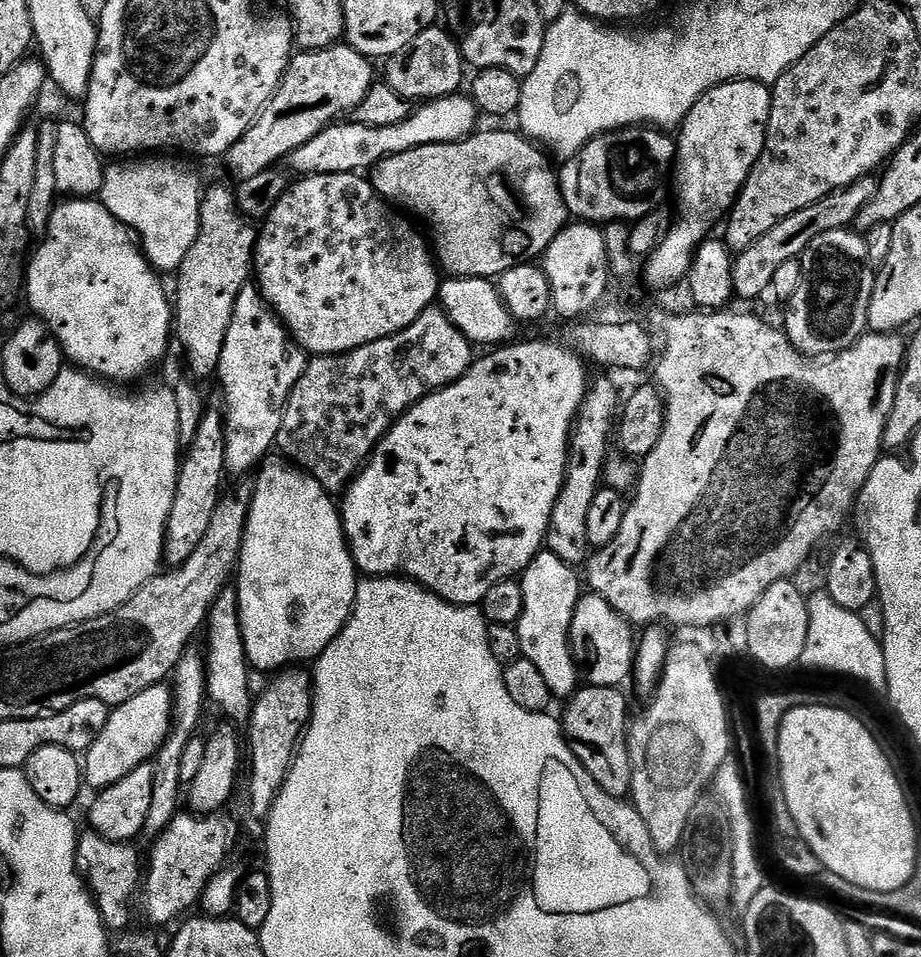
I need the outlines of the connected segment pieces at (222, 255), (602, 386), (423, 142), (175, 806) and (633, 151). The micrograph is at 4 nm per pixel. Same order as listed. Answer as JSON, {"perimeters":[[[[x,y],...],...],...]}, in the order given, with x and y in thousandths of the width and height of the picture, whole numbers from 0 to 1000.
{"perimeters":[[[[251,195],[225,197],[218,204],[215,249],[193,281],[191,309],[189,305],[189,355],[195,358],[214,398],[231,396],[238,388],[245,345],[254,332],[254,316],[276,284],[279,246],[279,235],[261,222]]],[[[644,396],[634,414],[634,423],[625,432],[625,442],[621,444],[621,455],[617,461],[617,492],[612,494],[612,507],[606,516],[606,525],[602,525],[602,537],[597,537],[593,573],[610,583],[610,587],[622,591],[638,588],[643,567],[636,544],[641,529],[645,526],[645,516],[649,516],[656,502],[656,486],[662,480],[660,459],[666,459],[674,422],[675,414],[669,411],[662,398]]],[[[496,98],[448,112],[447,118],[429,132],[393,132],[381,127],[366,127],[350,136],[350,140],[337,144],[332,153],[324,153],[324,157],[313,162],[311,171],[318,181],[326,180],[321,182],[327,185],[372,180],[391,182],[403,178],[412,167],[420,163],[436,161],[454,153],[492,150],[506,145],[518,137],[517,121],[519,122],[519,114],[511,99]]],[[[206,675],[194,690],[187,705],[187,761],[182,765],[181,773],[169,787],[165,799],[167,807],[166,833],[164,834],[162,850],[159,851],[159,860],[155,873],[167,878],[178,869],[180,863],[194,850],[194,840],[198,840],[197,798],[202,776],[214,766],[214,761],[220,746],[221,736],[225,737],[225,693],[220,682]]],[[[687,132],[685,134],[671,134],[667,138],[655,138],[651,142],[647,142],[636,153],[632,153],[632,157],[628,157],[617,167],[611,168],[610,175],[606,180],[608,197],[610,199],[610,207],[615,211],[618,223],[626,231],[642,232],[648,236],[655,236],[666,232],[689,232],[696,230],[701,224],[713,220],[718,216],[717,213],[721,209],[721,204],[727,201],[727,181],[731,179],[734,169],[734,146],[731,145],[724,137],[718,136],[711,132]]]]}

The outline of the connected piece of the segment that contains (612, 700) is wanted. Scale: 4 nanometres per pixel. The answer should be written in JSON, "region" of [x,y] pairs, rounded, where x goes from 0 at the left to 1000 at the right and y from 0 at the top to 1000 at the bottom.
{"region":[[[631,717],[616,732],[617,741],[610,747],[612,771],[619,784],[636,800],[641,813],[658,830],[681,833],[686,827],[684,784],[682,783],[682,731],[673,719],[654,717]]]}

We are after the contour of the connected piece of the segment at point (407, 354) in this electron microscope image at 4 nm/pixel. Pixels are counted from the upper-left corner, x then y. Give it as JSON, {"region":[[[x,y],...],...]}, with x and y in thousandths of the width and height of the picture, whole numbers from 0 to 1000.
{"region":[[[477,320],[464,322],[458,329],[451,334],[444,343],[439,343],[434,347],[428,348],[414,355],[402,357],[392,364],[385,364],[379,368],[369,368],[365,372],[339,372],[330,381],[330,390],[328,395],[324,395],[324,399],[319,403],[319,408],[315,412],[313,422],[308,425],[308,436],[306,437],[306,445],[300,455],[299,467],[304,468],[303,475],[307,480],[318,484],[322,489],[336,495],[344,502],[358,516],[369,516],[377,511],[378,507],[385,502],[392,489],[400,483],[400,478],[404,475],[404,471],[413,464],[413,460],[419,455],[426,446],[430,444],[430,440],[444,431],[455,418],[463,416],[469,410],[474,410],[478,405],[483,405],[492,401],[497,395],[502,395],[508,389],[515,379],[515,361],[511,355],[505,353],[493,340],[486,335],[486,329],[482,323]]]}

